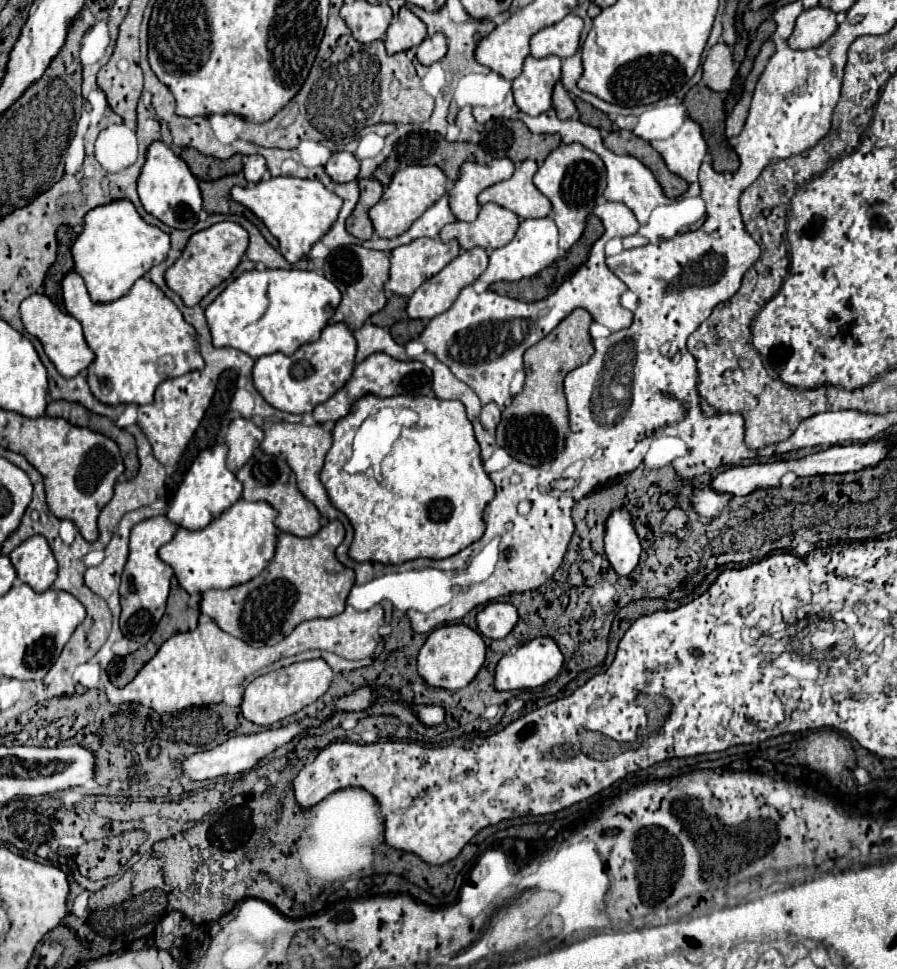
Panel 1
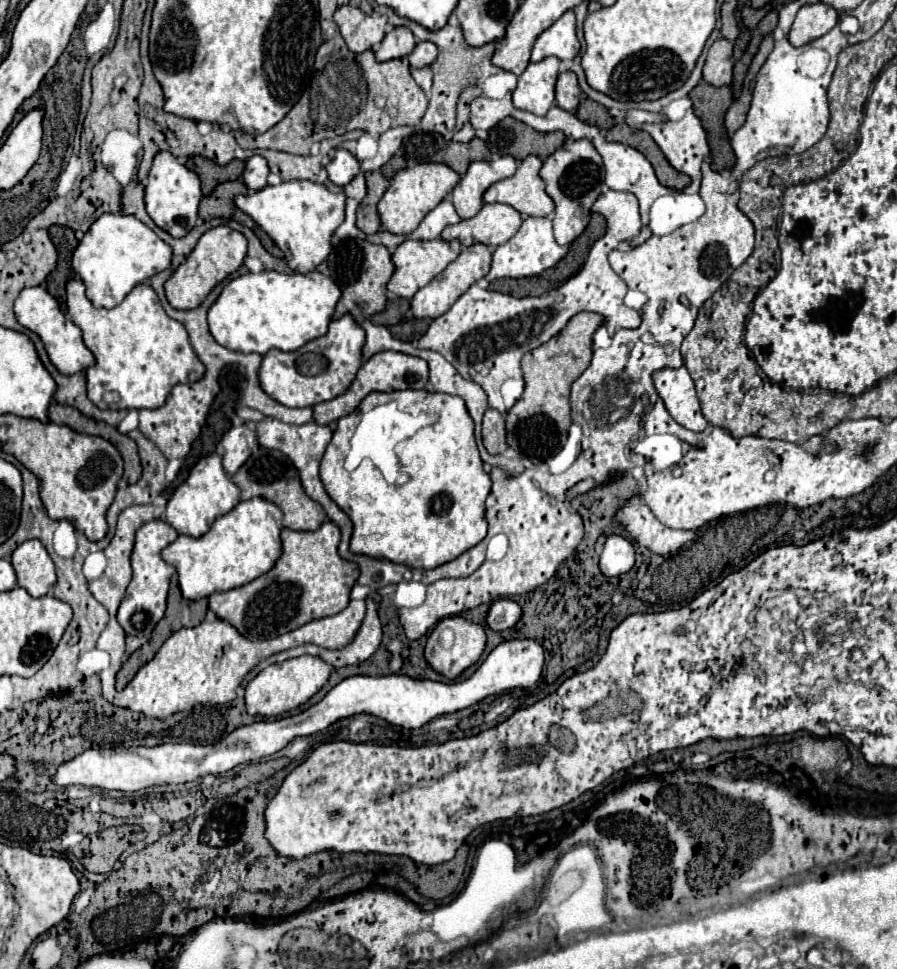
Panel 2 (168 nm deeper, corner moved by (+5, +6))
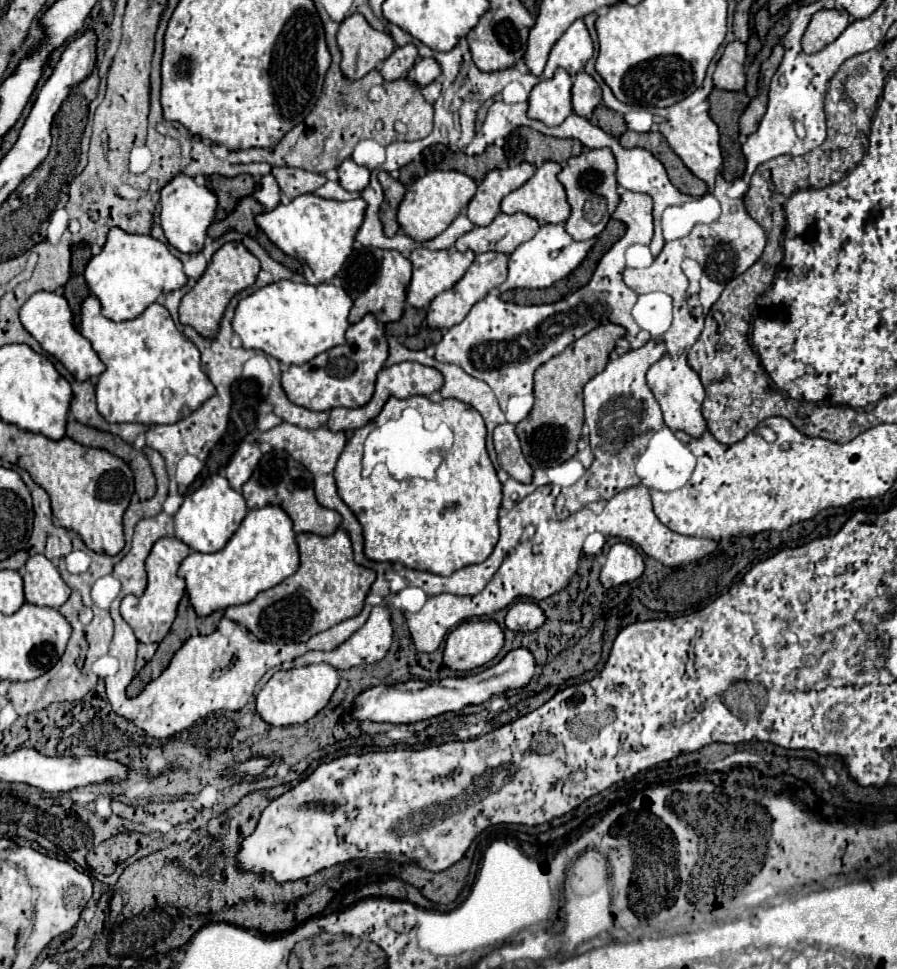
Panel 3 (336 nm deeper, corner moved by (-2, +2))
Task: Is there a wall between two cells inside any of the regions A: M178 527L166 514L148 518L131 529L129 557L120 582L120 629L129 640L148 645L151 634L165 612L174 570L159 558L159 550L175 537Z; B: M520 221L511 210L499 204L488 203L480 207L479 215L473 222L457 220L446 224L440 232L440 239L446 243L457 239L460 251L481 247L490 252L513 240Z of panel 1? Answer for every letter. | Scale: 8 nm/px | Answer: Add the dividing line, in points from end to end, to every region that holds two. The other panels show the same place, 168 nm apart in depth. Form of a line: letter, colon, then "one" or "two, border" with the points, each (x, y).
A: one
B: one

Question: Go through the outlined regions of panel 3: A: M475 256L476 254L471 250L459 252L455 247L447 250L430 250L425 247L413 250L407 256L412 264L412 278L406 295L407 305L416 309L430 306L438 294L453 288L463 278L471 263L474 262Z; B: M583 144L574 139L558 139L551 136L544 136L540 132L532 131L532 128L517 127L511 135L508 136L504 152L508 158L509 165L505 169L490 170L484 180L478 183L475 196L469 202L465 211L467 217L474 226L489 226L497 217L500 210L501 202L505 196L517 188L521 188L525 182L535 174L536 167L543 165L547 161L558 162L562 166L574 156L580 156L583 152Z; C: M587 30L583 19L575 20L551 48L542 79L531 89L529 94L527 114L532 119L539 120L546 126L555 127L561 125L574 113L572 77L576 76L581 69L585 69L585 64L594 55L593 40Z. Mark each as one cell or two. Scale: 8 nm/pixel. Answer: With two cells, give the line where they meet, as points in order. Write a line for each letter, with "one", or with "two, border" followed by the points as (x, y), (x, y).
A: one
B: two, border (509, 164), (527, 161), (536, 166)
C: two, border (572, 76), (563, 68), (559, 68), (551, 77), (542, 79)

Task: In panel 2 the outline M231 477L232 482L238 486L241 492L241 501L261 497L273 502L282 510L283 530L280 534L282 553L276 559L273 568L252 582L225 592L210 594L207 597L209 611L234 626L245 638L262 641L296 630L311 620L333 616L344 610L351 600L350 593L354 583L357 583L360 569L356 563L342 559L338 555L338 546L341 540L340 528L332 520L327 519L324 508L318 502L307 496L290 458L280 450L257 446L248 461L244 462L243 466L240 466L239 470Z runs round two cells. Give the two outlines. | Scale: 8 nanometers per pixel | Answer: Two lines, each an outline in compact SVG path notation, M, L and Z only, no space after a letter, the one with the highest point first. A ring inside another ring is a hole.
M255 447L248 461L244 462L243 466L240 466L231 477L232 482L241 492L241 501L261 497L276 504L283 512L283 528L314 531L318 530L327 519L324 508L305 493L294 463L280 450Z
M326 519L314 531L283 528L280 539L282 553L268 572L244 586L207 597L209 611L249 640L280 636L311 620L338 614L348 606L352 587L360 575L356 563L338 555L341 531L332 520Z

